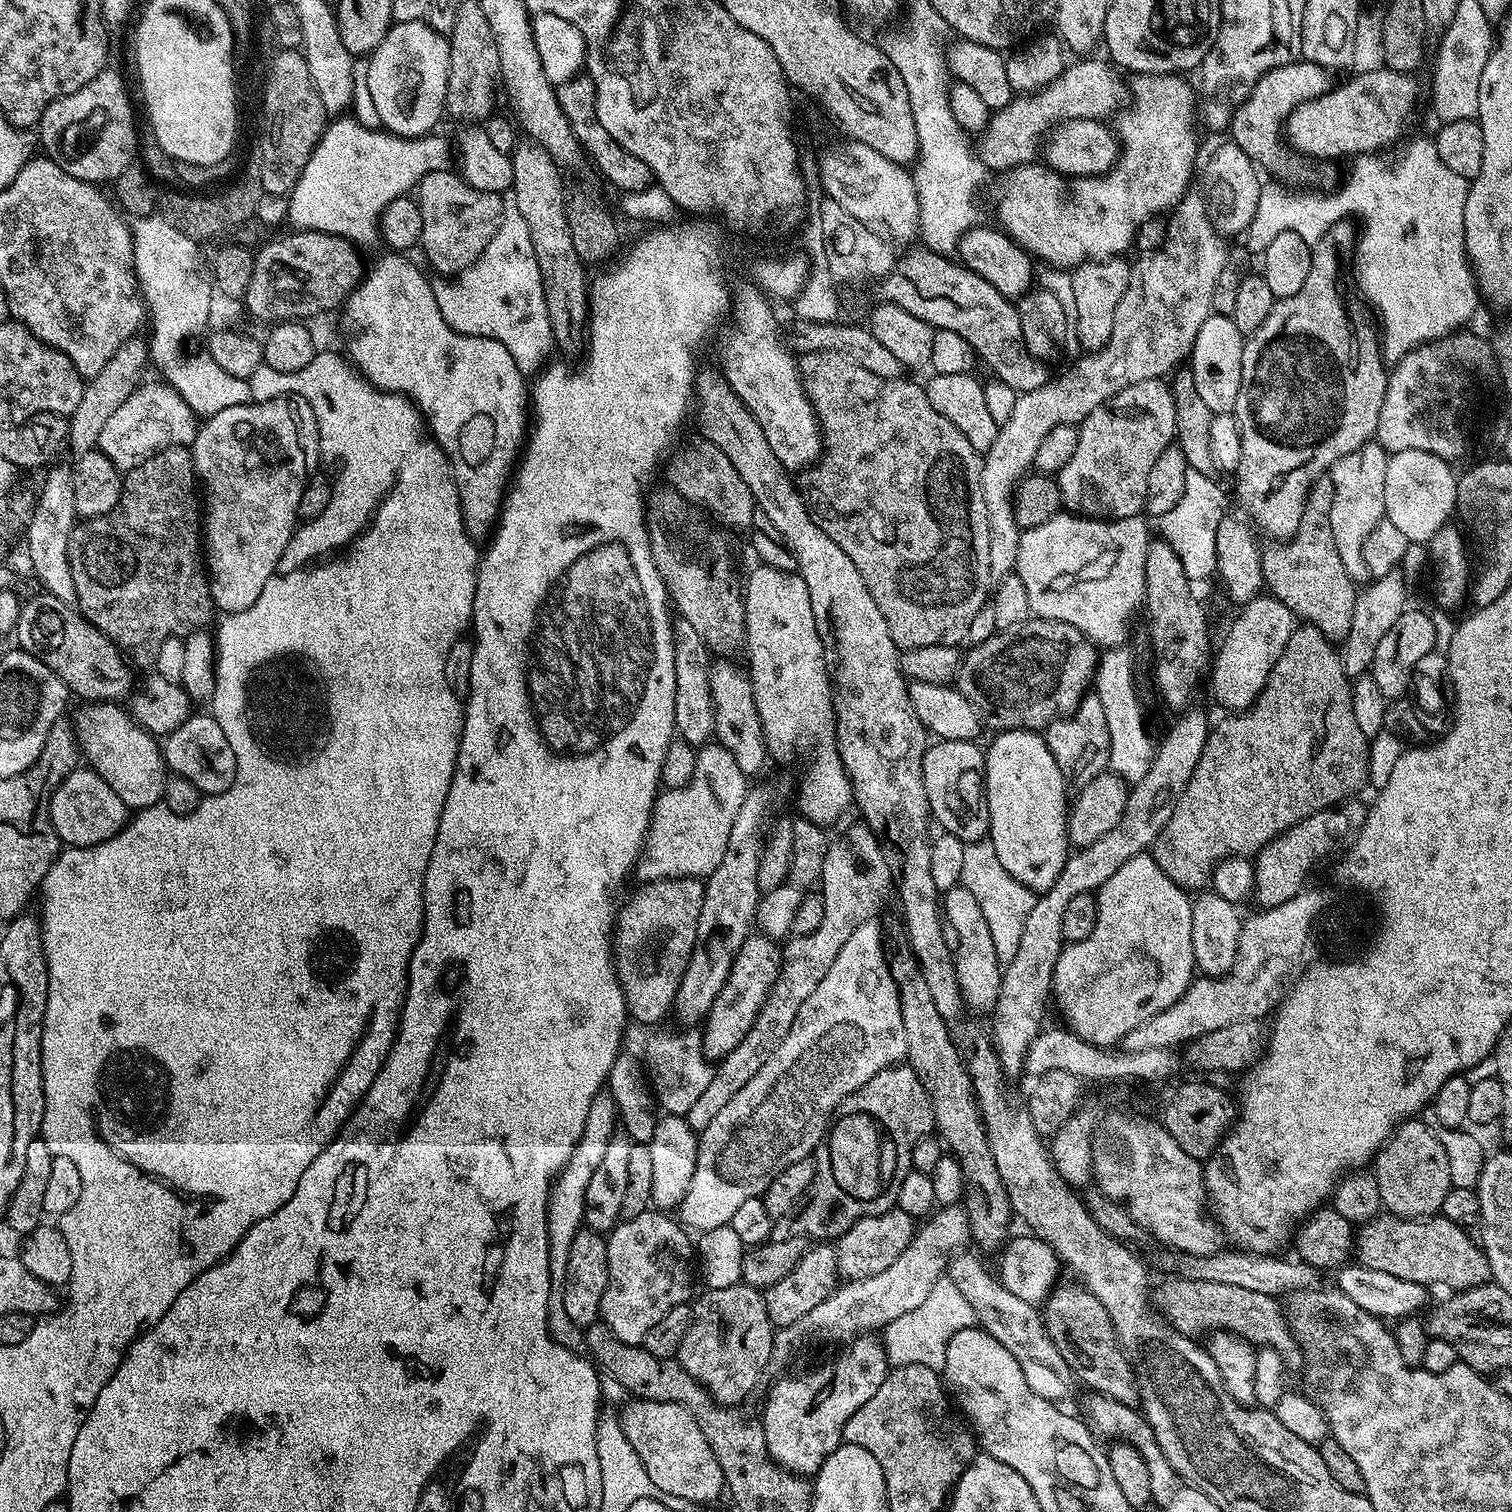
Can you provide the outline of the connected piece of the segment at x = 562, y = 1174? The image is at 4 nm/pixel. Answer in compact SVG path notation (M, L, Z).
M601 1090L590 1106L590 1114L586 1114L586 1130L582 1130L580 1143L572 1149L572 1156L560 1168L548 1193L548 1249L550 1250L550 1274L553 1289L564 1287L564 1270L570 1242L574 1242L574 1234L584 1224L584 1202L586 1185L594 1170L606 1154L606 1146L610 1146L613 1136L618 1132L618 1117L614 1098L606 1090Z

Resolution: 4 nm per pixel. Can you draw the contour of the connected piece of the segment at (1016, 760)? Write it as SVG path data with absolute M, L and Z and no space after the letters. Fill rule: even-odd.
M1009 728L1001 731L997 736L1000 737L992 745L987 745L984 753L984 802L988 810L988 836L992 841L994 850L998 850L998 859L1002 861L1002 866L1006 866L1006 870L1010 870L1010 874L1014 874L1014 878L1018 878L1018 882L1022 882L1022 886L1026 886L1031 892L1039 894L1050 890L1050 886L1054 886L1054 882L1058 882L1058 874L1062 874L1062 866L1068 861L1070 855L1068 843L1070 792L1068 796L1067 790L1064 789L1066 781L1062 770L1058 770L1058 762L1054 762L1054 754L1050 754L1043 735L1039 731L1026 728Z

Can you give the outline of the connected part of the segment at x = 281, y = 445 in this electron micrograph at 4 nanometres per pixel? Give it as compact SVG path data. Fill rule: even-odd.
M276 394L271 398L261 400L264 400L261 404L253 402L242 406L230 406L230 410L218 410L218 414L207 417L197 427L196 437L190 445L192 465L196 468L196 478L202 489L202 548L206 553L206 571L212 585L212 602L219 611L221 608L221 613L224 614L241 612L254 606L254 602L258 602L258 594L262 594L262 586L270 582L270 578L276 573L292 533L298 527L298 498L302 498L304 482L315 469L312 467L320 464L320 435L316 429L316 419L308 403L299 396L291 394Z

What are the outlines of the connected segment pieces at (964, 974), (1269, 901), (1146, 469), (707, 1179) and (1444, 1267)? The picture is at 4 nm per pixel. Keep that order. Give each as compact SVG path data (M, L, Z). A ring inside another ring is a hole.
M961 884L945 891L942 896L942 916L951 933L952 930L954 932L952 933L952 961L965 1007L976 1010L993 1007L1000 989L1002 966L997 962L990 928L982 915L982 910L978 907L978 902L974 899L974 894Z
M1333 808L1320 811L1318 815L1290 826L1281 836L1274 837L1255 857L1254 899L1260 903L1261 909L1290 902L1307 885L1304 883L1308 880L1308 871L1317 867L1315 859L1322 855L1333 855L1332 824L1343 818L1344 814L1340 810L1342 809Z
M1163 379L1134 382L1122 389L1121 392L1117 393L1116 396L1112 397L1108 403L1101 406L1098 410L1091 412L1085 420L1080 421L1078 427L1080 429L1080 433L1078 434L1078 450L1074 450L1074 458L1070 458L1070 462L1066 462L1066 466L1062 466L1062 470L1058 474L1060 499L1063 507L1069 513L1097 520L1113 521L1121 520L1127 516L1140 516L1145 511L1145 504L1148 500L1147 478L1150 477L1150 470L1154 468L1154 464L1162 452L1167 447L1170 447L1176 438L1176 411L1174 410L1174 398L1172 397L1171 387Z
M873 918L862 922L862 926L846 938L846 946L838 950L838 958L834 958L830 970L826 970L826 978L822 978L822 982L814 986L814 994L802 1002L794 1026L790 1026L790 1034L786 1034L770 1058L762 1062L762 1070L758 1070L758 1074L754 1074L754 1078L750 1078L750 1082L746 1082L746 1086L726 1102L710 1126L699 1133L694 1178L678 1205L679 1219L689 1229L697 1228L697 1233L703 1234L730 1224L742 1202L763 1197L770 1182L774 1182L786 1166L815 1153L830 1127L830 1117L851 1092L866 1086L874 1074L899 1065L907 1057L900 994L886 956L884 960L884 936L880 933L878 921Z
M1381 1214L1359 1229L1354 1240L1354 1252L1359 1263L1370 1270L1394 1274L1394 1278L1402 1278L1402 1282L1418 1282L1425 1286L1445 1284L1452 1288L1448 1290L1463 1290L1477 1288L1479 1284L1492 1280L1483 1247L1468 1236L1471 1235L1465 1229L1439 1214L1419 1220Z

